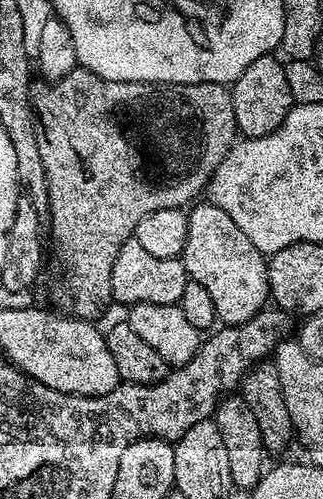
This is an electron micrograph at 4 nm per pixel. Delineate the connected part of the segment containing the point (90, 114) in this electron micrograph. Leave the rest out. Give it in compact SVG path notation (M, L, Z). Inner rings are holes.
M76 68L69 72L67 78L63 78L57 85L45 86L43 92L47 98L56 98L55 103L47 102L43 106L43 114L37 118L37 144L41 152L41 164L45 166L45 180L47 181L46 209L51 210L51 222L49 218L49 238L55 241L55 250L59 253L59 262L63 265L63 279L59 282L59 291L55 294L55 302L62 313L84 320L99 320L99 317L107 310L107 305L112 305L111 289L113 288L113 264L117 260L117 252L121 252L124 244L132 241L137 224L149 216L154 210L164 210L170 206L176 208L186 207L187 198L181 191L186 186L192 186L199 190L207 182L207 177L214 175L219 167L224 165L229 153L211 139L209 127L201 124L197 112L191 107L191 93L193 84L173 84L172 82L122 82L121 80L96 80L95 74L82 68ZM86 82L92 82L91 90L83 86Z

